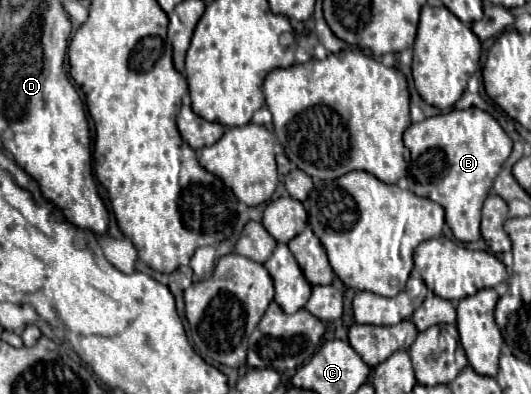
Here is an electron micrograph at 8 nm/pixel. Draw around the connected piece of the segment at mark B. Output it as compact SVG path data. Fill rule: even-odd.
M477 107L451 109L447 113L427 117L413 123L403 135L405 147L411 151L409 175L415 183L409 189L417 195L429 197L445 209L445 221L451 227L455 239L477 241L479 219L483 201L493 185L493 179L501 171L503 161L511 155L511 139L487 111Z

